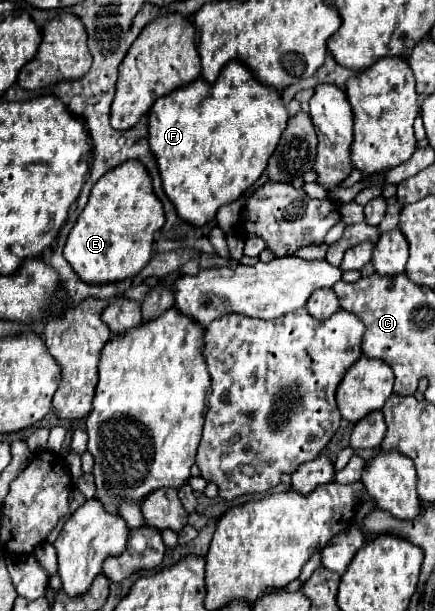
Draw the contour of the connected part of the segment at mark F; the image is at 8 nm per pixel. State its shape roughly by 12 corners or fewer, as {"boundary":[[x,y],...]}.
{"boundary":[[237,60],[151,106],[179,218],[205,226],[267,168],[289,114]]}

